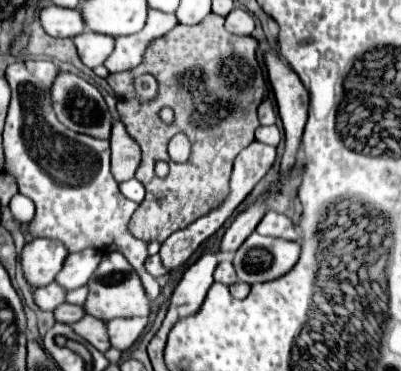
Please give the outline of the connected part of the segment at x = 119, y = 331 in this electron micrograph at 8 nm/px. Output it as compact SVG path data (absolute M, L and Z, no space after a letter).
M131 317L131 319L113 319L107 323L109 343L119 351L127 351L141 335L147 325L147 317Z

